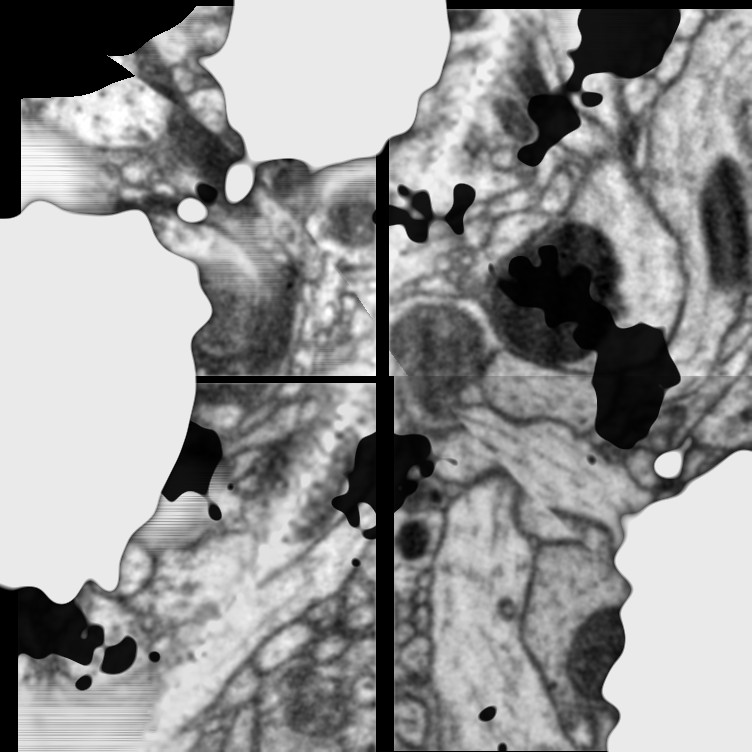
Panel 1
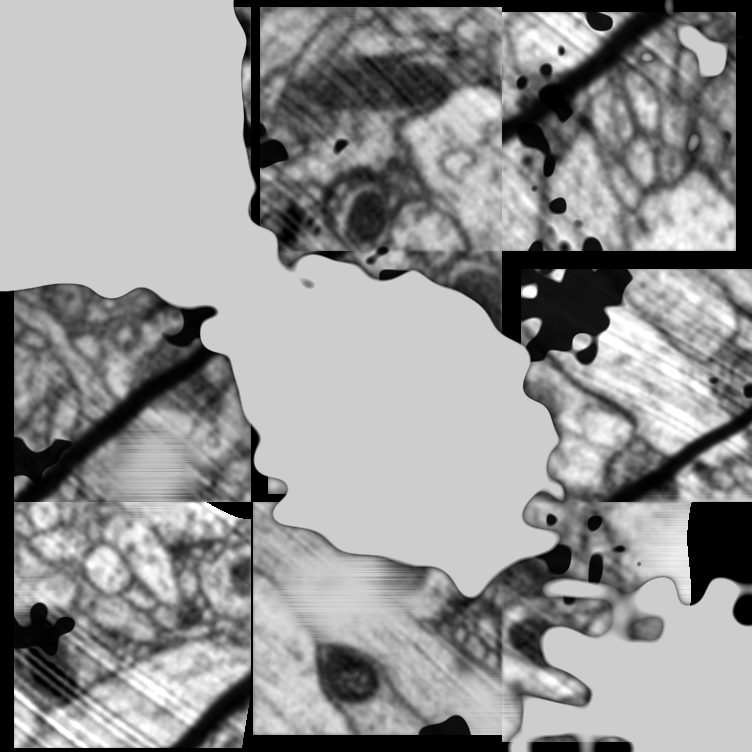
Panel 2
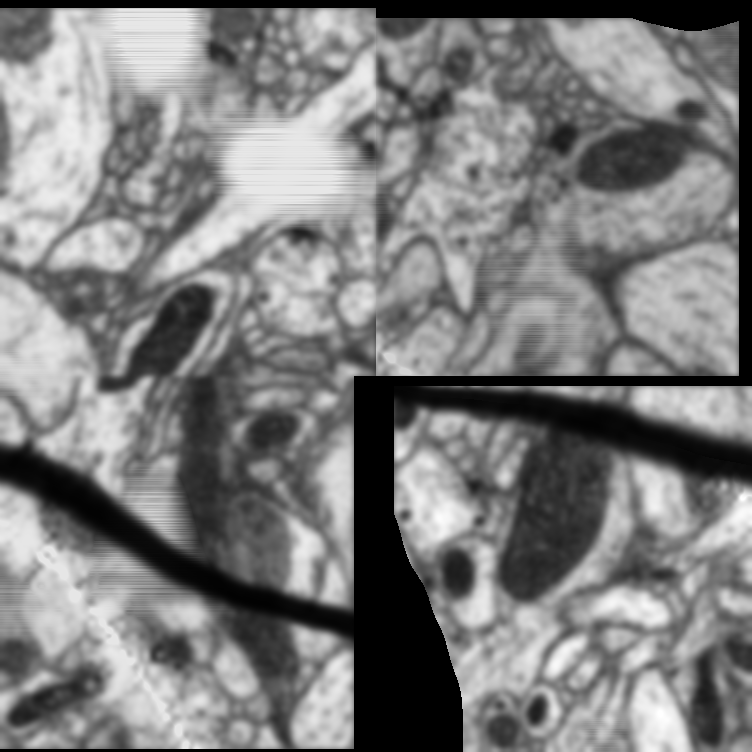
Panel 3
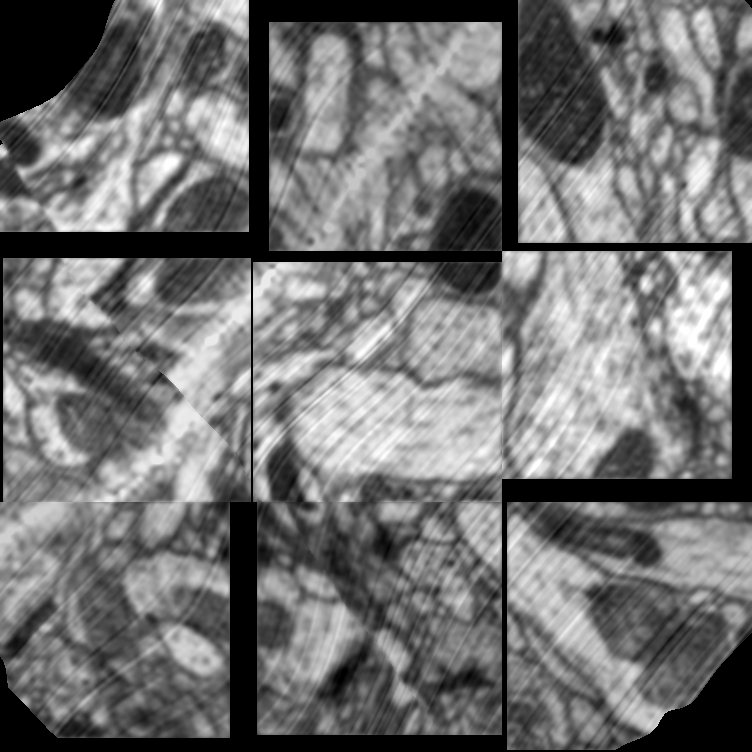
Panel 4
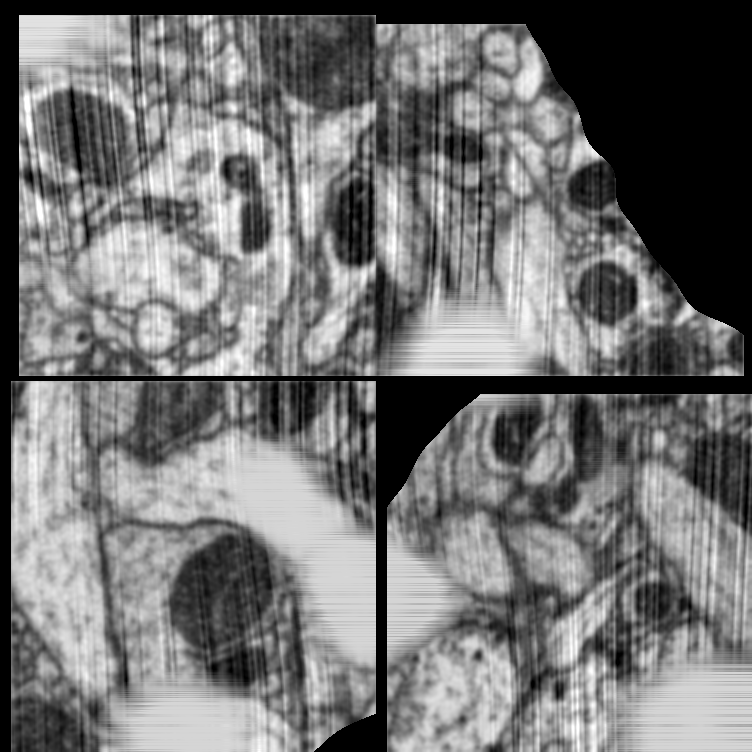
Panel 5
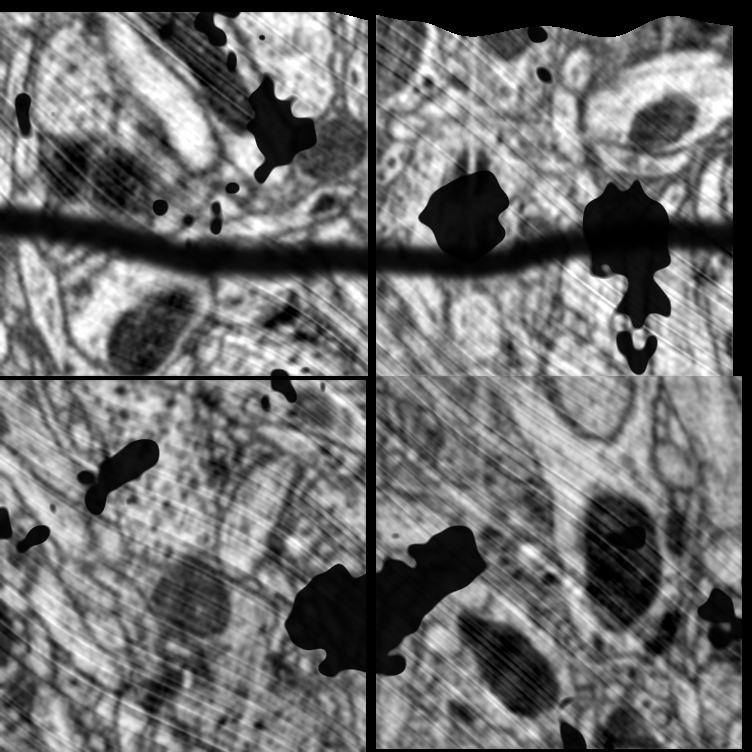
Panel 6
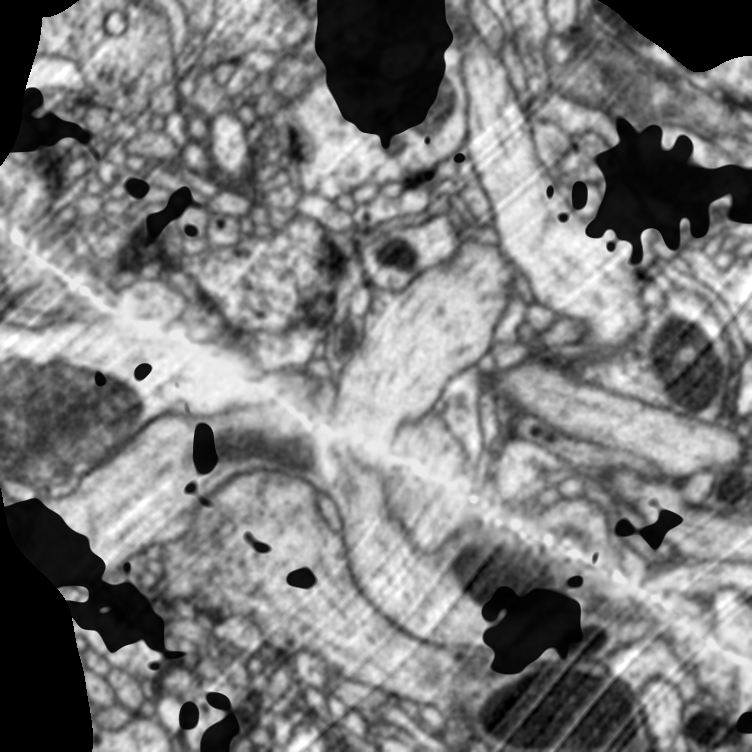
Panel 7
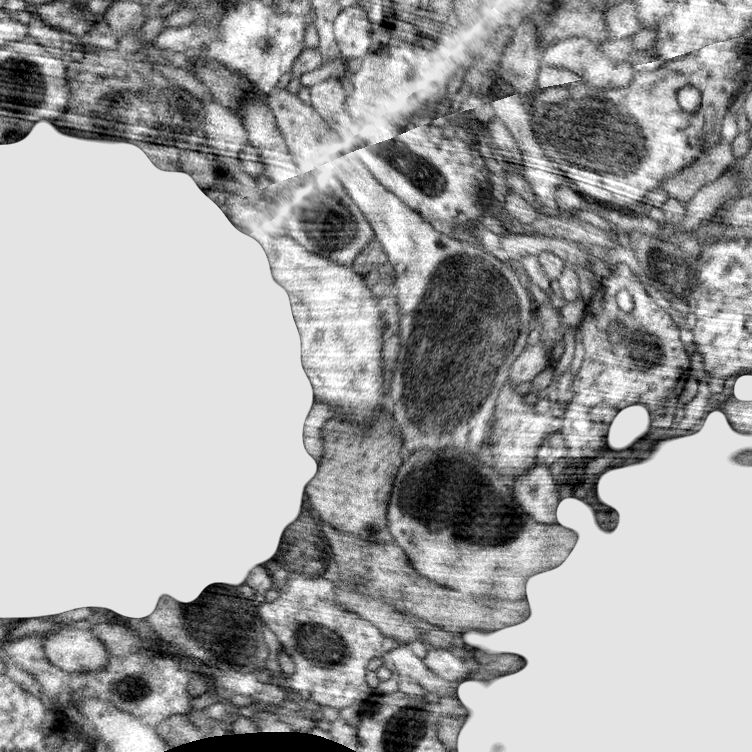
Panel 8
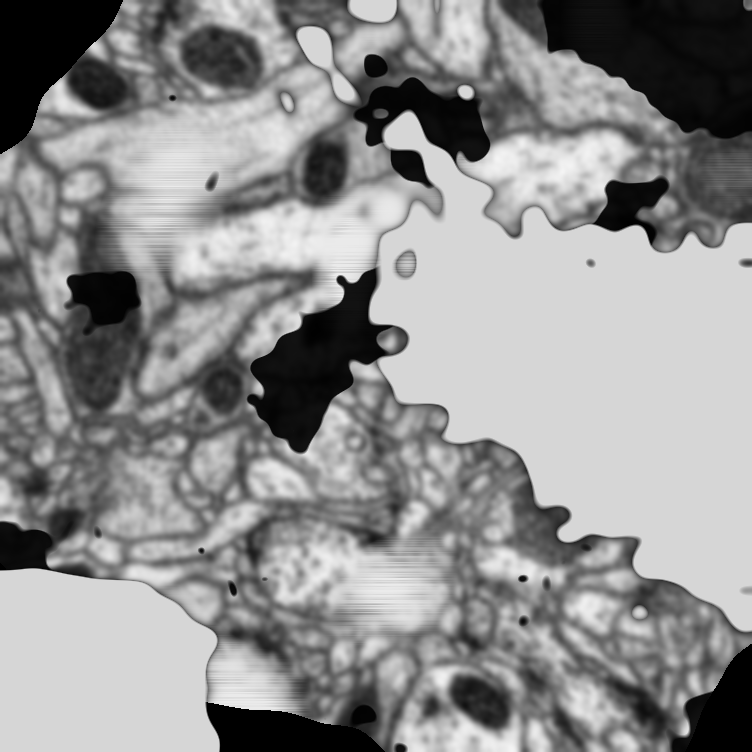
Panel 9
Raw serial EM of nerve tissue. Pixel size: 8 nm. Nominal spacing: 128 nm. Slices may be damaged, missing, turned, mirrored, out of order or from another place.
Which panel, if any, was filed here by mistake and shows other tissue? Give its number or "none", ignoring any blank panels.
6

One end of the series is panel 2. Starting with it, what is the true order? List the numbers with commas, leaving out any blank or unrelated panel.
2, 9, 5, 8, 1, 3, 4, 7

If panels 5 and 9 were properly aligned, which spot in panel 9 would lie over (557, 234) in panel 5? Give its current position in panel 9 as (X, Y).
(169, 116)

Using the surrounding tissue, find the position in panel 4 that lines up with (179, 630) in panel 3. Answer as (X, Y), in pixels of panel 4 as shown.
(77, 223)

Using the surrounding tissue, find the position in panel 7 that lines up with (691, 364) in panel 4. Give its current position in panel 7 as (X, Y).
(214, 647)

